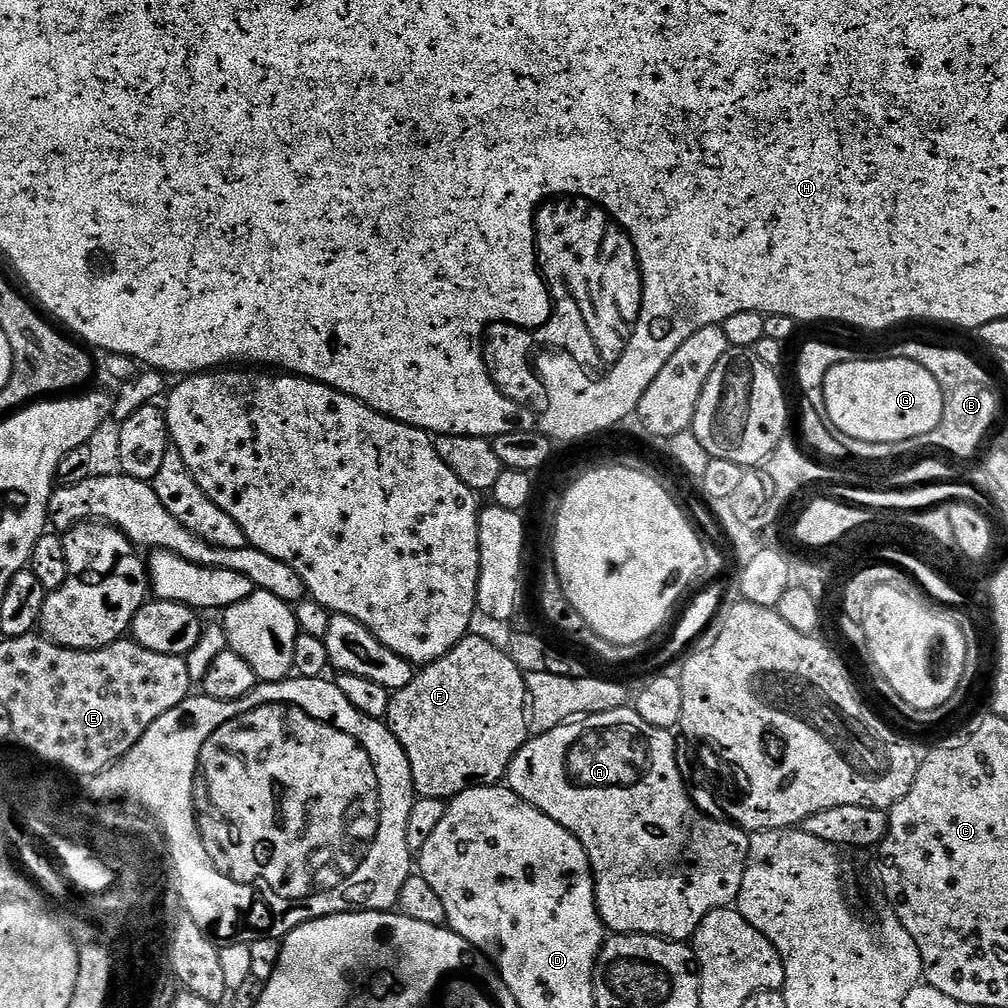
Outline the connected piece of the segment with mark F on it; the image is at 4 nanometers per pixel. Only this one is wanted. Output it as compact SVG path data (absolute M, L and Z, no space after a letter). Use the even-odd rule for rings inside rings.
M469 634L460 640L454 650L450 650L450 654L438 658L433 664L423 665L413 675L409 684L392 692L386 723L389 730L395 734L398 742L404 747L404 753L410 762L410 770L412 771L412 787L417 797L438 798L448 802L452 797L462 794L468 788L499 785L507 777L510 762L516 757L518 750L522 750L524 743L530 739L530 701L526 673L516 664L511 651L499 648L494 643L488 642L486 638Z

